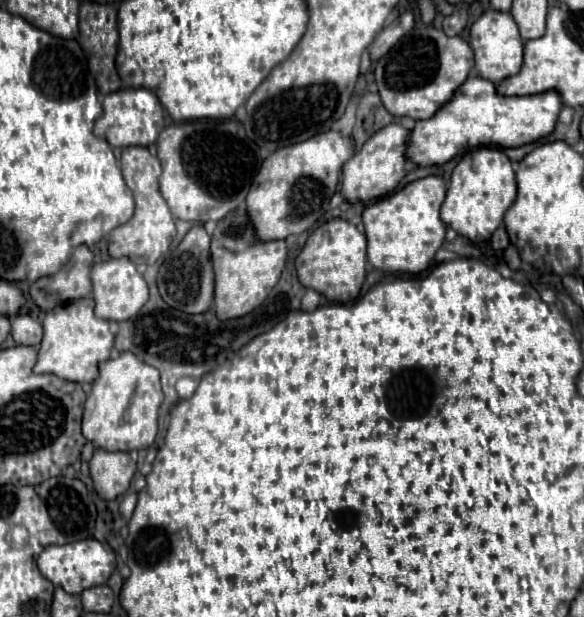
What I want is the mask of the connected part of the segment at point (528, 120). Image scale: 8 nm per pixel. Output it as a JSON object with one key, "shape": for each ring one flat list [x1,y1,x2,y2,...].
{"shape":[[468,78,456,90,454,98,432,118,416,122,408,140,406,158,420,166,432,166,456,158,466,148,518,148,552,134,562,106,564,104,556,90,532,96,500,96,494,82,486,78]]}

